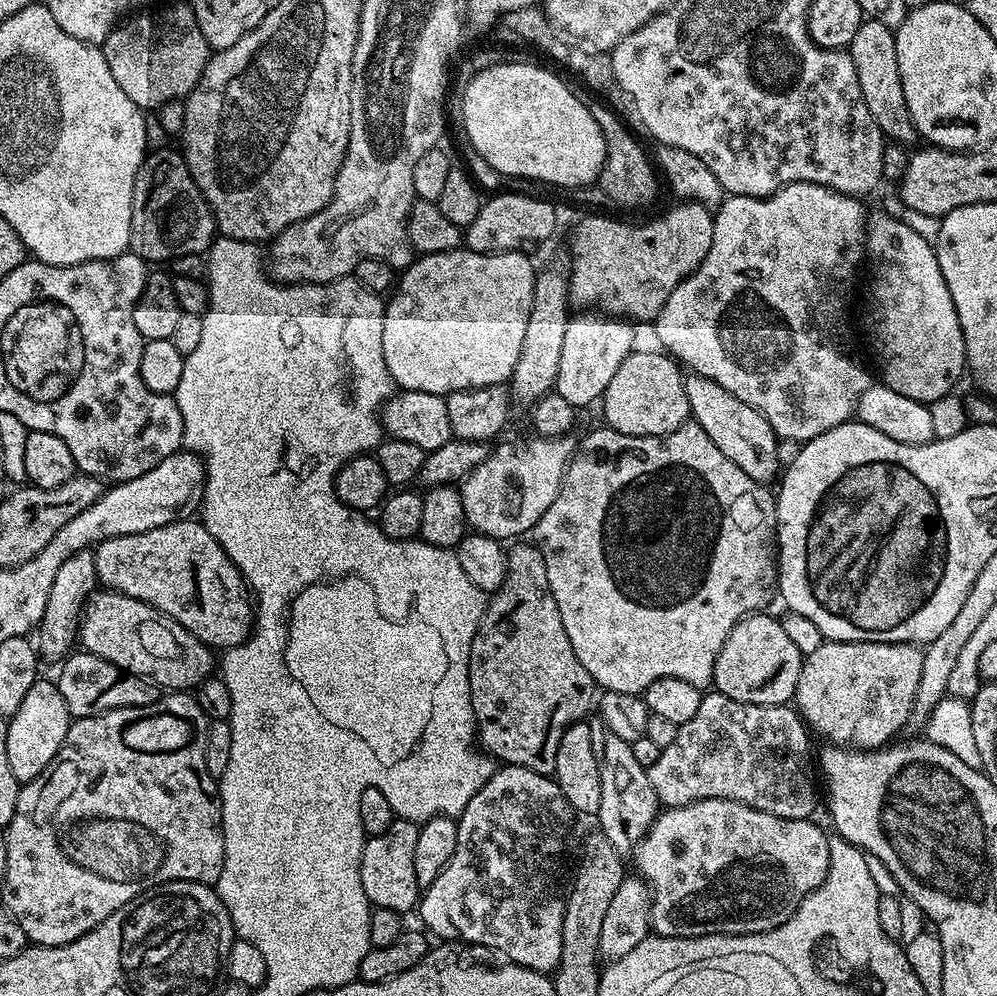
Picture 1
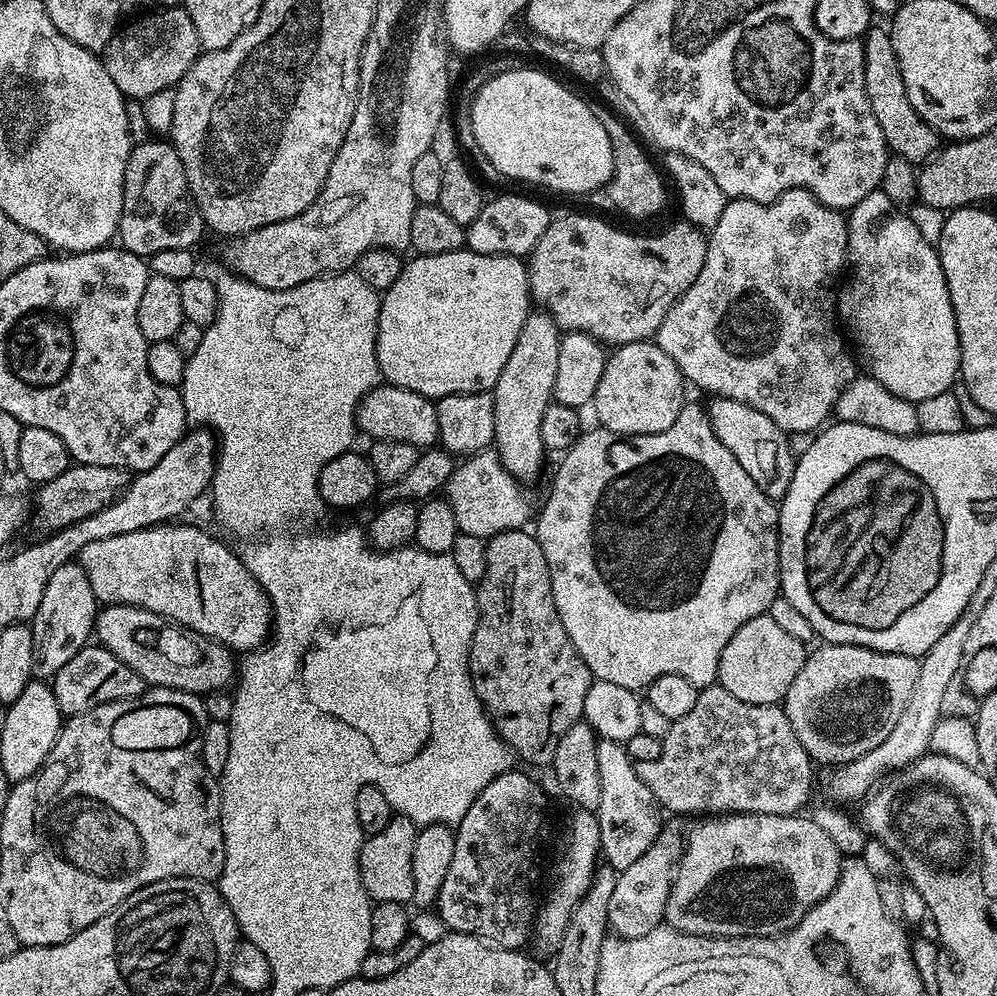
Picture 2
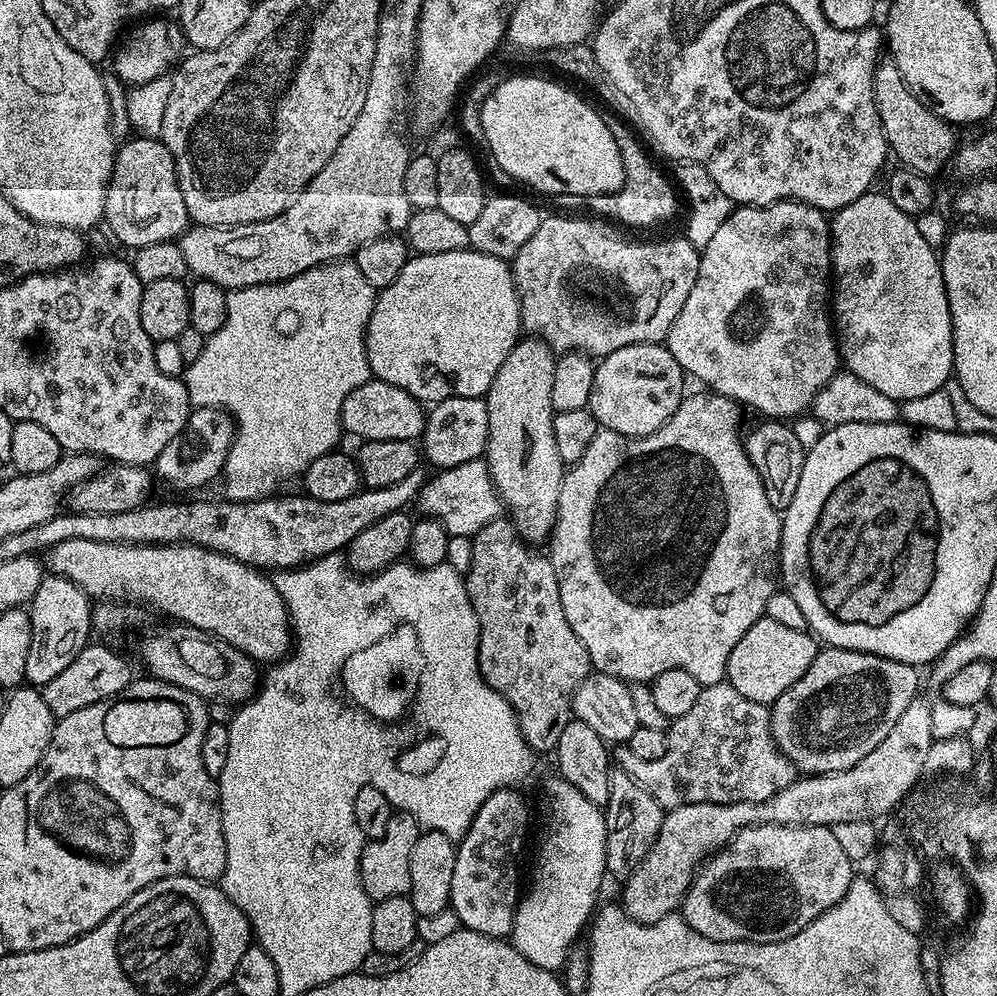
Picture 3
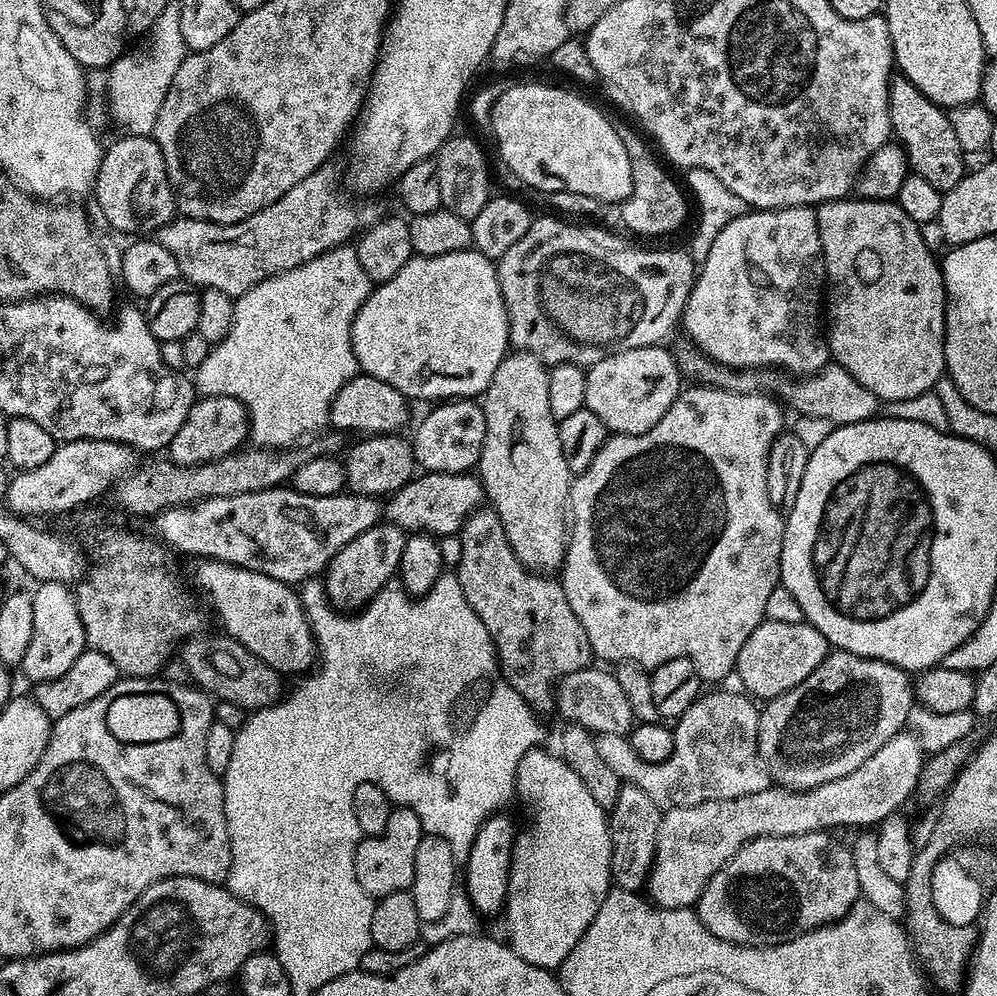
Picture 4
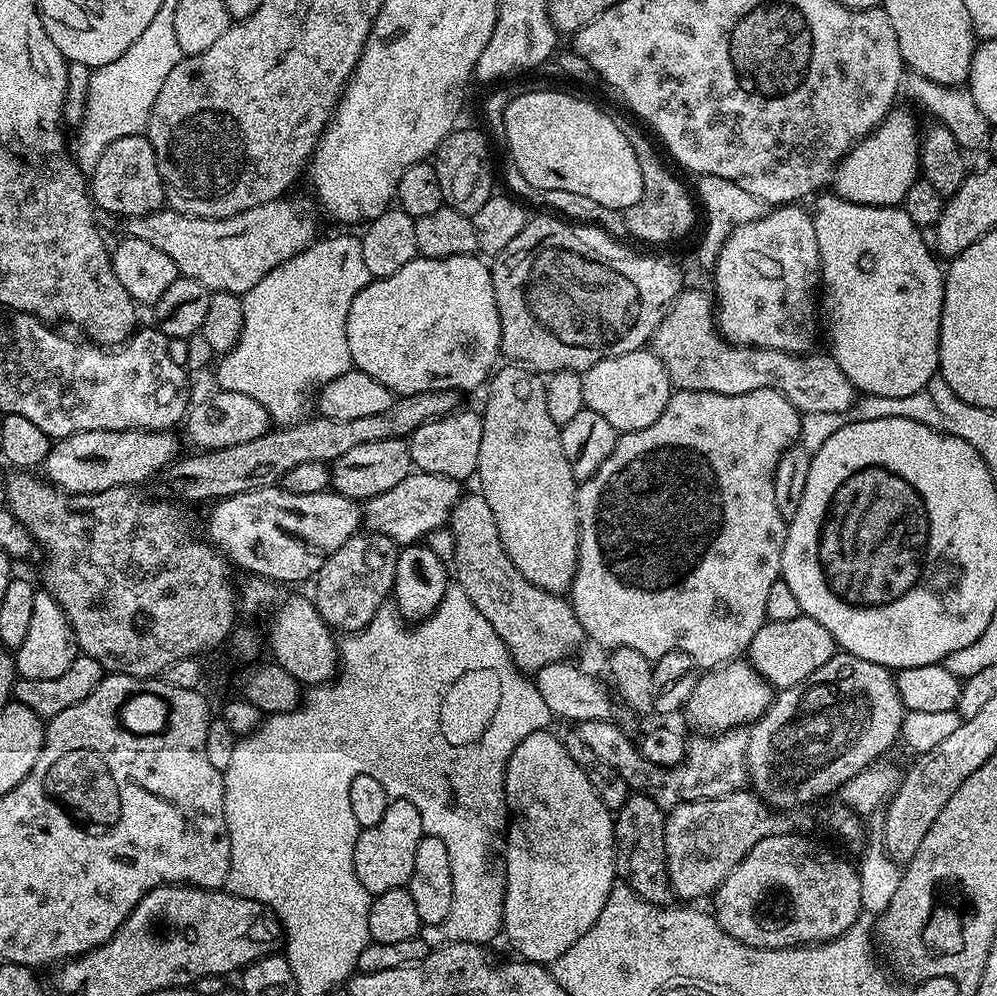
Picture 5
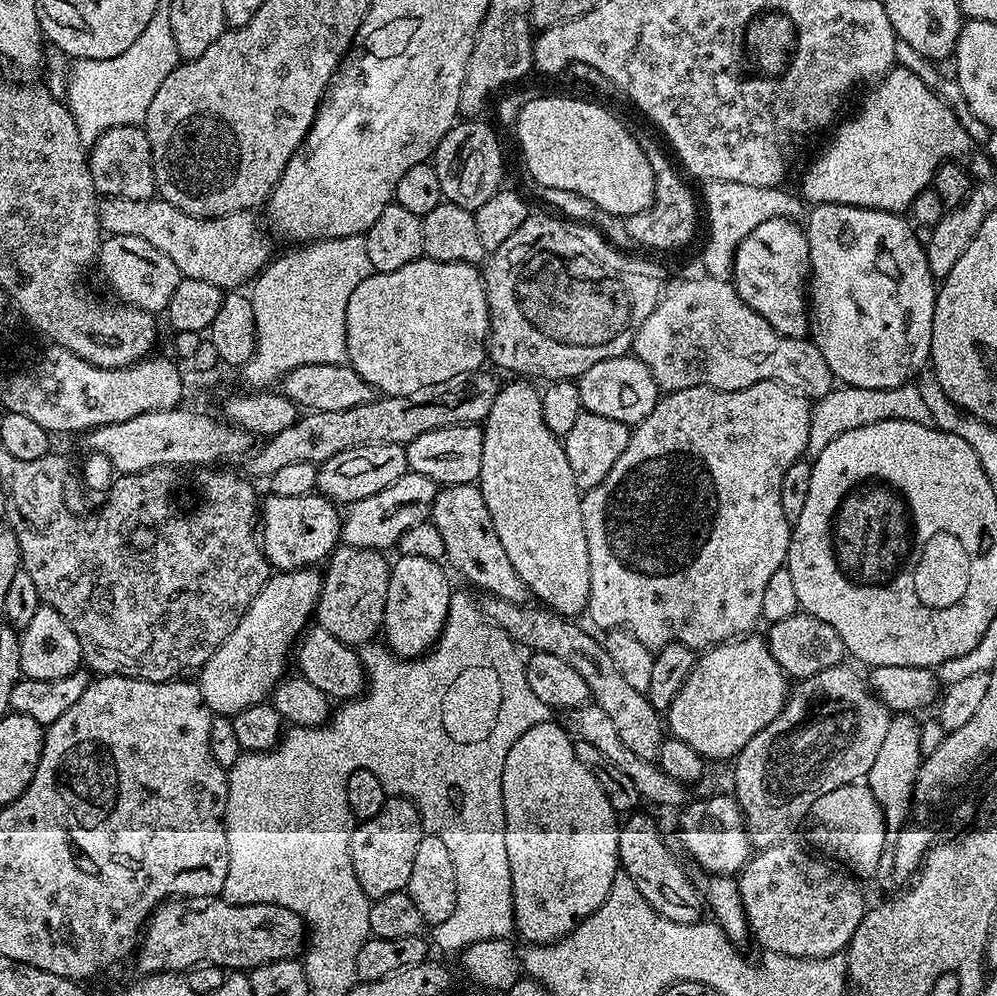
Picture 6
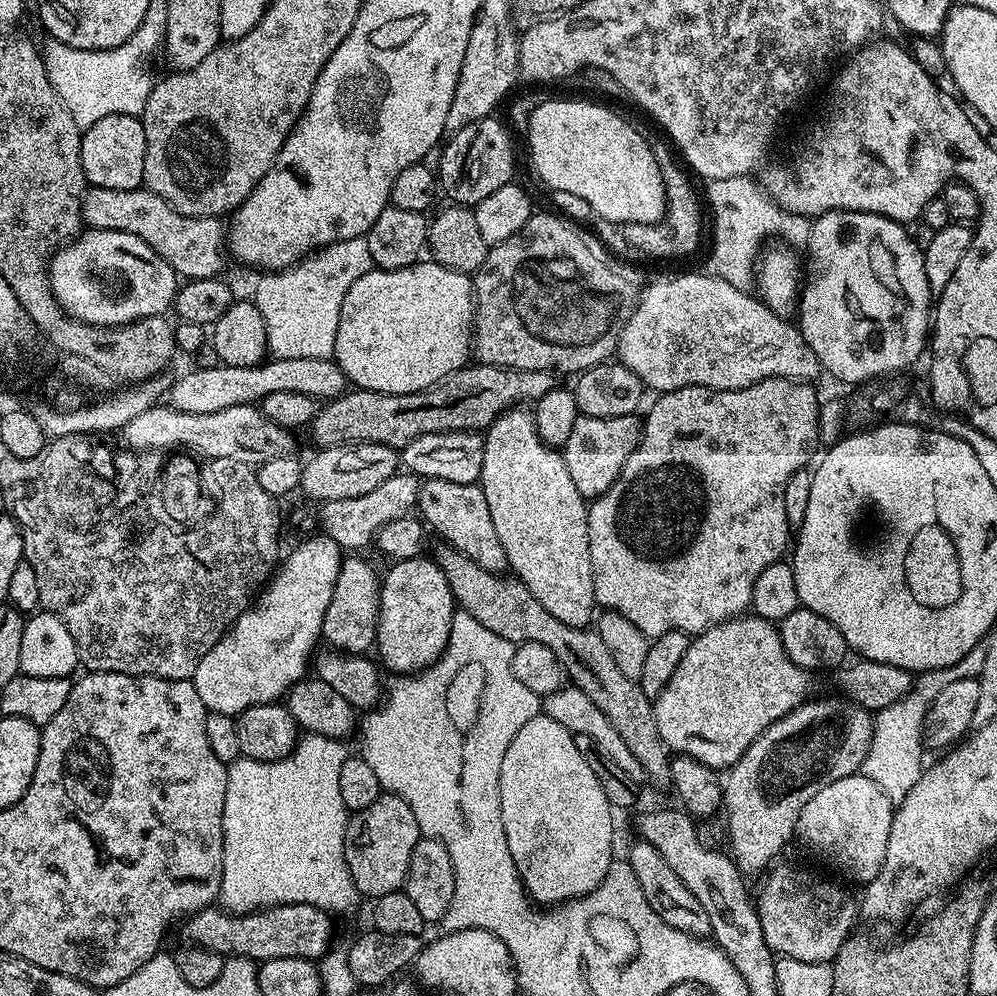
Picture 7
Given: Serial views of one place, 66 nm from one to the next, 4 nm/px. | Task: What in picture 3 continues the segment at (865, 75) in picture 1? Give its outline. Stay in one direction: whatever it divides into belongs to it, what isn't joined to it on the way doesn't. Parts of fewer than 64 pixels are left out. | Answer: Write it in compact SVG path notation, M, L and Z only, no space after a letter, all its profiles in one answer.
M891 58L881 59L874 70L874 102L878 106L878 118L882 122L882 130L888 143L889 153L893 157L897 156L903 167L914 170L923 176L936 178L943 168L947 169L951 165L958 151L957 129L953 125L947 124L942 118L938 118L938 114L934 114L914 95L910 86L906 86L906 78L902 78L902 70L898 70L898 66Z

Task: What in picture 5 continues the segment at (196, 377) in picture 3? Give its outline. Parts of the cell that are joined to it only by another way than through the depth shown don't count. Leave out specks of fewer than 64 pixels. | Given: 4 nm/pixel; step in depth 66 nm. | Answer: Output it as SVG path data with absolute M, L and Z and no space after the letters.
M356 234L317 239L312 247L270 270L270 274L266 274L258 286L243 293L242 334L235 346L223 353L215 365L214 373L220 383L217 385L225 392L237 392L254 398L254 402L261 404L268 412L273 425L300 423L306 416L304 407L310 404L308 388L315 389L338 378L338 374L353 371L350 346L344 335L344 318L350 314L350 302L354 302L369 279L366 262L362 262L360 236Z

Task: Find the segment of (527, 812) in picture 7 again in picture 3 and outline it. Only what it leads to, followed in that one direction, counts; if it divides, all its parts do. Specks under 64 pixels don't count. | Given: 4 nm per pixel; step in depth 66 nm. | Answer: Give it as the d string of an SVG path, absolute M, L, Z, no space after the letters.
M553 778L548 784L548 812L552 815L552 821L540 844L541 852L536 856L536 881L529 888L527 885L523 889L520 901L516 903L510 943L518 950L518 954L522 954L522 958L526 958L526 962L534 962L534 966L556 972L563 969L564 959L579 941L576 939L579 938L580 931L582 936L598 908L596 899L600 896L600 887L603 886L608 871L606 822L601 805L590 802L586 794L559 778Z

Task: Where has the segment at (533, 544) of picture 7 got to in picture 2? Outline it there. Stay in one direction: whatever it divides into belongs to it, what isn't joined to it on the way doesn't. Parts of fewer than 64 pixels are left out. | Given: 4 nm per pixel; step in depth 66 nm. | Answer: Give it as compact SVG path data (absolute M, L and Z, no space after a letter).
M543 310L529 311L526 322L518 334L518 342L514 350L510 350L510 358L506 358L506 366L502 366L502 374L498 374L498 382L491 389L494 402L494 451L500 455L502 466L515 480L529 482L540 476L544 468L546 449L542 440L542 414L546 414L548 405L553 403L554 378L558 374L558 350L560 349L561 329L556 327L551 316Z

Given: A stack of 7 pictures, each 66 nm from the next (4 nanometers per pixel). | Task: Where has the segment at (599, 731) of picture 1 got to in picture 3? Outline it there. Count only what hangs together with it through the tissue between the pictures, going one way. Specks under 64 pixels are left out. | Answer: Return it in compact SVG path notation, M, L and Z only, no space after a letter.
M616 770L610 778L610 798L603 805L603 810L606 822L607 873L623 882L654 846L658 830L662 830L666 809L658 806L658 802L654 802L654 798L650 798L650 794L646 794L646 790L642 790L642 786L630 778L630 774Z

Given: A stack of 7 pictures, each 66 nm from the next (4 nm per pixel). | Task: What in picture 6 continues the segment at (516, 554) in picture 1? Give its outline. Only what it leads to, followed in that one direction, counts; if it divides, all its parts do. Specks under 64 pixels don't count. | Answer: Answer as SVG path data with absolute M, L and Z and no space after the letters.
M450 484L441 487L432 503L430 522L438 526L438 534L442 534L442 542L446 542L447 563L452 563L474 587L481 588L488 596L497 596L499 600L524 602L529 599L530 593L522 578L518 578L518 570L510 566L510 557L506 555L506 550L502 550L502 542L498 542L498 533L494 531L490 510L486 510L486 498L482 498L476 484Z

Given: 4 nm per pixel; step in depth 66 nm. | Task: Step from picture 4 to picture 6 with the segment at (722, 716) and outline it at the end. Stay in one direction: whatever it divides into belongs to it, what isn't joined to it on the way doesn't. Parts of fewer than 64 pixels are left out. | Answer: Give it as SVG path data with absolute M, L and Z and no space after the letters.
M589 702L582 705L581 708L571 709L567 716L571 735L576 740L590 742L590 746L595 746L607 760L614 762L614 766L618 766L618 770L622 770L622 774L626 774L626 778L630 778L630 782L634 782L634 790L638 790L641 801L647 802L649 800L650 803L661 804L664 808L672 808L675 804L680 806L685 803L685 785L667 776L653 761L643 760L634 754L619 738L618 730L614 730L614 722L610 722L610 718L606 714L606 710L602 710L602 706L598 706L595 702Z

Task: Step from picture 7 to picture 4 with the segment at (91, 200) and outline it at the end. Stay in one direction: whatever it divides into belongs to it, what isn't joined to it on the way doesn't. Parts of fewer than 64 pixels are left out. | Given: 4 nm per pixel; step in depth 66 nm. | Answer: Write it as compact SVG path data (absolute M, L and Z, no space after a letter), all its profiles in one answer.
M331 163L322 165L314 174L302 178L298 186L286 190L286 194L278 198L278 202L258 210L258 214L242 222L215 224L209 220L191 220L188 216L180 216L173 218L169 224L163 224L160 231L155 233L154 239L166 246L170 254L174 254L174 262L178 262L180 276L189 284L195 284L201 289L222 290L233 298L241 296L243 292L258 286L258 282L266 278L294 270L294 266L302 266L331 248L349 243L353 237L381 219L382 211L380 212L378 205L361 202L359 199L347 200L346 197L340 196L339 190L336 189L336 172L332 167Z

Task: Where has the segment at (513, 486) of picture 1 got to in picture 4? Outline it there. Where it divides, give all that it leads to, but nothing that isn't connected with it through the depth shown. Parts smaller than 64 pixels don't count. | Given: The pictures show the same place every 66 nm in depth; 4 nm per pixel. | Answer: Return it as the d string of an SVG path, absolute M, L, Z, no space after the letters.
M424 472L417 475L406 486L402 486L386 500L387 523L397 524L408 534L431 534L437 538L454 536L460 527L470 518L470 514L485 503L484 486L475 475L467 472L458 474L442 474L441 472Z

